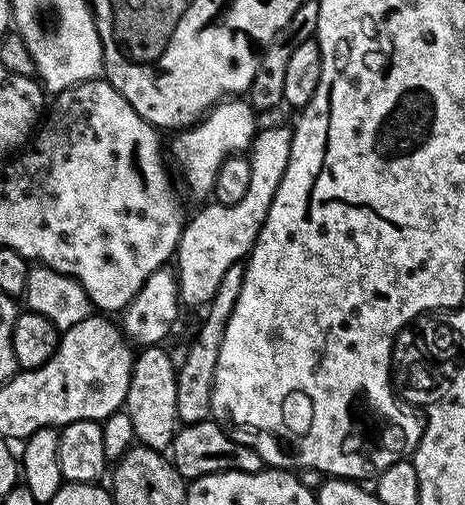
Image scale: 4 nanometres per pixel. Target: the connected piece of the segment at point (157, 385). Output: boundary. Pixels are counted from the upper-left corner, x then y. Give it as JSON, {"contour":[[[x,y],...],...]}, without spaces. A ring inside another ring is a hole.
{"contour":[[[164,346],[147,347],[136,352],[131,373],[131,385],[127,389],[125,414],[131,417],[133,438],[140,446],[150,447],[152,451],[168,452],[177,436],[179,424],[175,409],[175,385],[177,367],[175,359],[165,352]]]}

